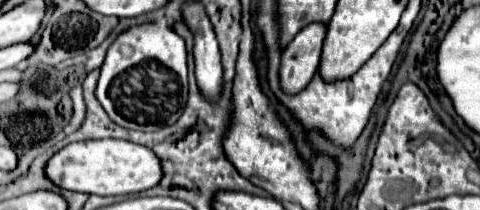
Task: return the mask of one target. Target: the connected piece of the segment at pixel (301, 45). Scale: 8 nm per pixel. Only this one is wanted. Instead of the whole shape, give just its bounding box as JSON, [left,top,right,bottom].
[279,24,325,96]

